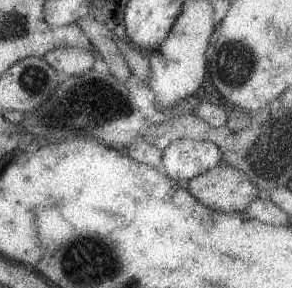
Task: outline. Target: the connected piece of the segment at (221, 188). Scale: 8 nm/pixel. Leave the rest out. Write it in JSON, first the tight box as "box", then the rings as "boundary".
{"box":[181,162,258,213],"boundary":[[[222,162],[181,184],[204,206],[221,213],[243,212],[257,198],[258,187],[247,175]]]}

